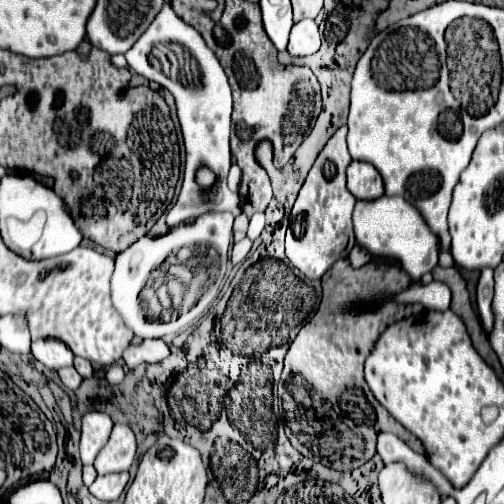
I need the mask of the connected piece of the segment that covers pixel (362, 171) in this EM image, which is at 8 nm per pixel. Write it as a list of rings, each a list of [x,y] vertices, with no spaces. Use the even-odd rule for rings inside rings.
[[[353,161],[347,167],[347,189],[357,199],[375,199],[385,193],[379,171],[365,161]]]

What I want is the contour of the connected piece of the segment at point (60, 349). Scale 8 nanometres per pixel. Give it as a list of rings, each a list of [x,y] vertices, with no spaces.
[[[37,339],[31,345],[31,353],[49,369],[61,369],[73,365],[73,351],[57,339]]]

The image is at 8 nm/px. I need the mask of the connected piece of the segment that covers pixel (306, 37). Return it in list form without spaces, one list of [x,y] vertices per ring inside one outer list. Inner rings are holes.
[[[303,19],[293,25],[289,39],[289,53],[295,57],[313,55],[321,47],[321,33],[313,19]]]

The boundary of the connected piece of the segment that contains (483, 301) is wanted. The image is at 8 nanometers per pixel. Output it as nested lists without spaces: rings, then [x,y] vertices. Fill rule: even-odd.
[[[483,269],[479,283],[477,283],[477,307],[479,307],[481,323],[487,333],[493,331],[491,301],[493,301],[493,277],[491,277],[491,269]]]

